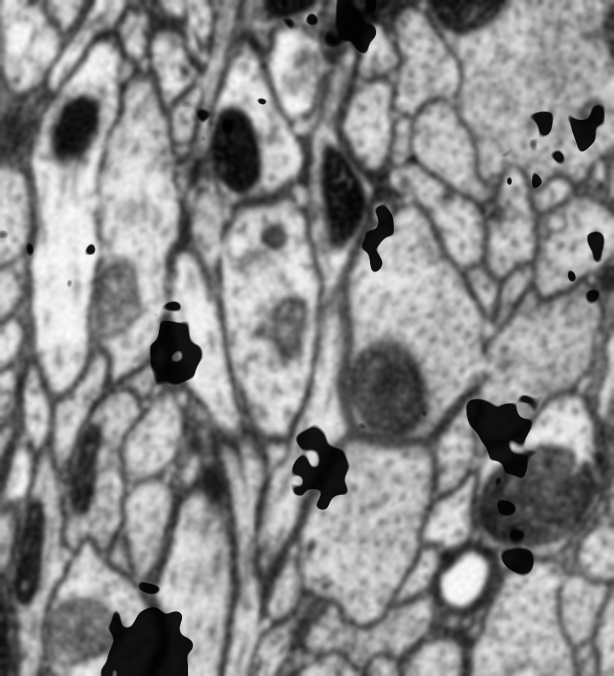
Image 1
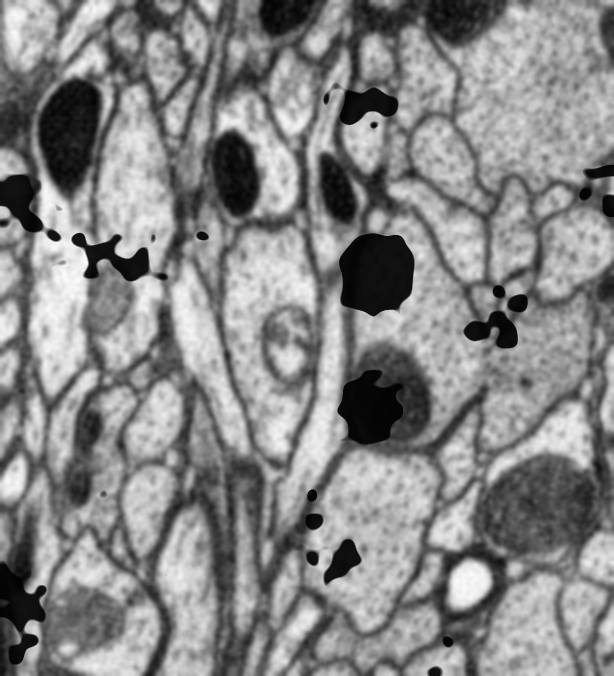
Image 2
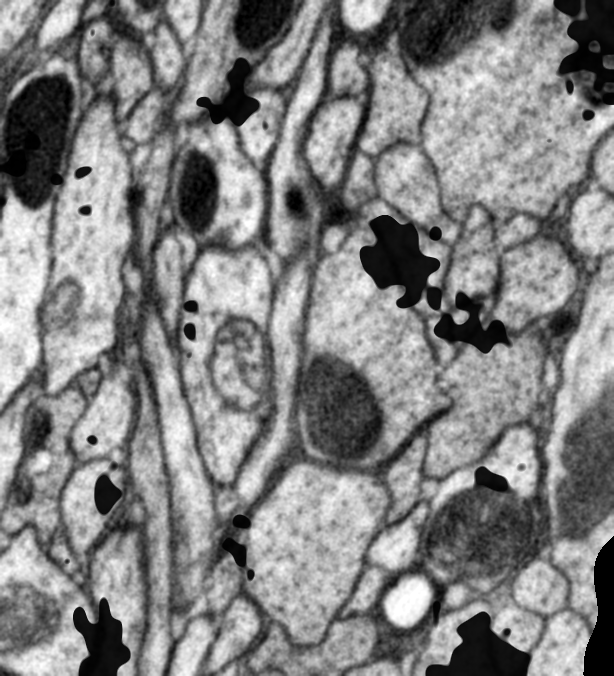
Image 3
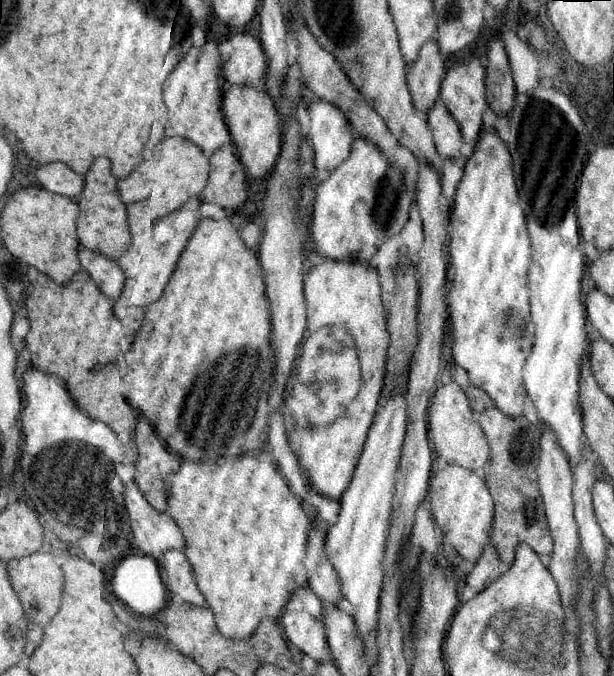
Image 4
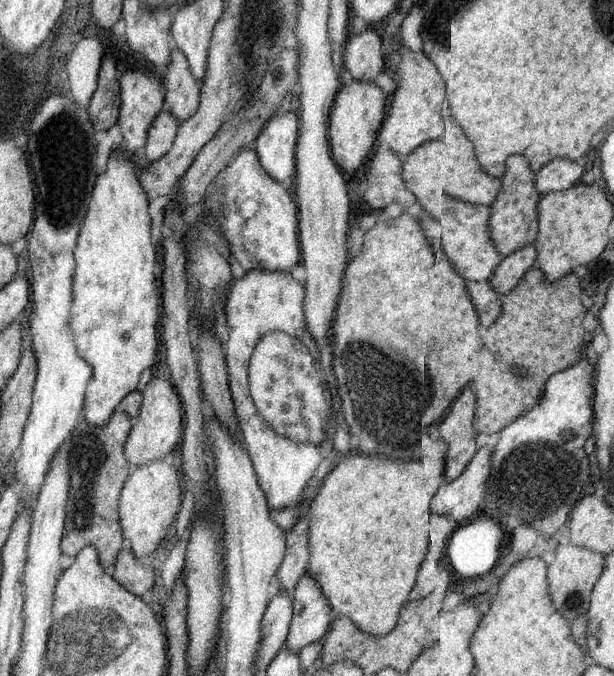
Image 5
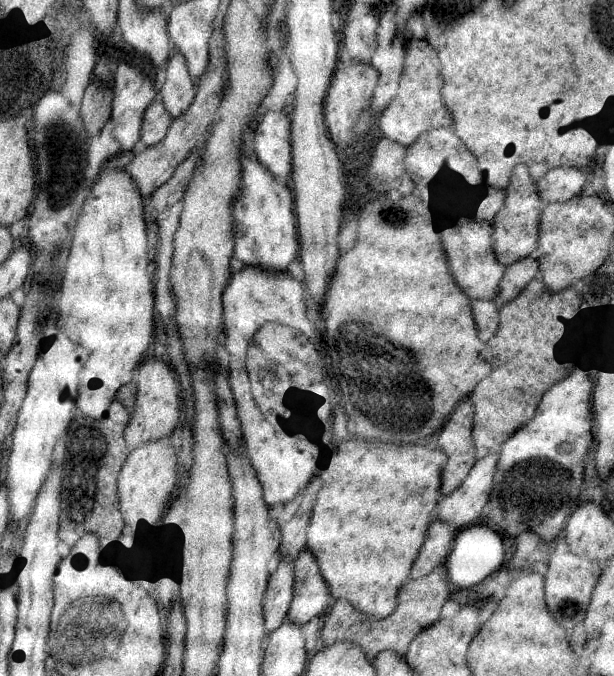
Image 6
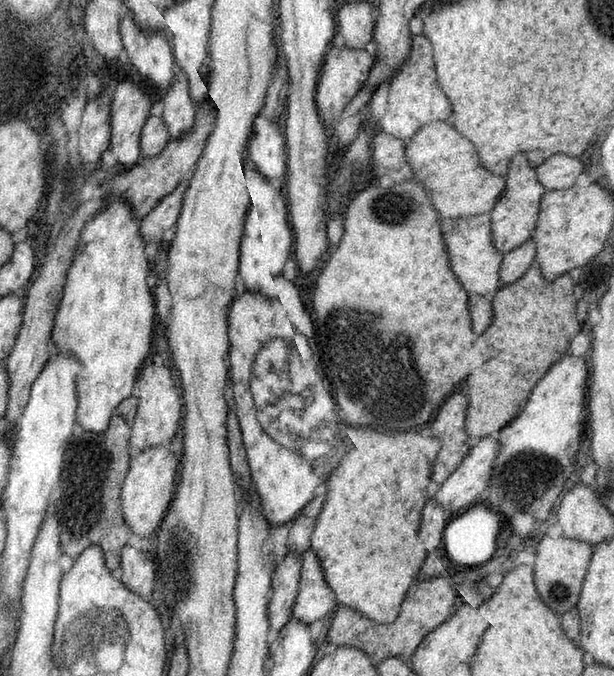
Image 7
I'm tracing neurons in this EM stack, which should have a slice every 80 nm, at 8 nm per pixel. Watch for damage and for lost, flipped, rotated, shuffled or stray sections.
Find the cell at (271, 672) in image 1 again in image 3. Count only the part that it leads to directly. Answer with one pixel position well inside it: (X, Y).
(241, 624)

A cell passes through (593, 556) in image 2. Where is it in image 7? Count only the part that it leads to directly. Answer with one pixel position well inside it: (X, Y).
(580, 514)

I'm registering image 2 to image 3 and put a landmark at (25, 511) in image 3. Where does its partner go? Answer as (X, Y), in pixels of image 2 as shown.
(84, 515)

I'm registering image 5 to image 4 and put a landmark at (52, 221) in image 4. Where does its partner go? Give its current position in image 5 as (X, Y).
(562, 221)

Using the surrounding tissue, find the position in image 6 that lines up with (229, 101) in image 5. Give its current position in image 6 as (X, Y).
(229, 87)

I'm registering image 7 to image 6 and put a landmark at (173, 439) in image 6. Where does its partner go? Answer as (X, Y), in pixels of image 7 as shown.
(178, 449)

